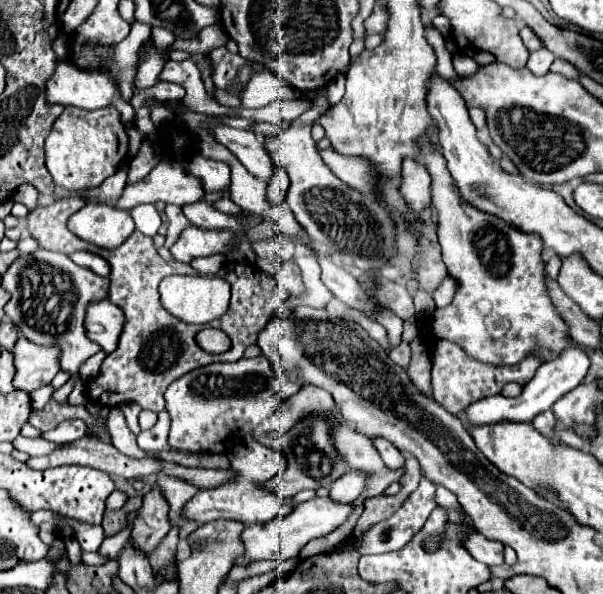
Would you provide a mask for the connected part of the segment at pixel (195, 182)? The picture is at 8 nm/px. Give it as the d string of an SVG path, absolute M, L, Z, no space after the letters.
M162 160L142 182L128 184L116 206L130 210L138 204L154 204L158 200L166 204L186 206L202 200L204 194L206 192L202 190L200 178L190 176L190 172L176 160Z

